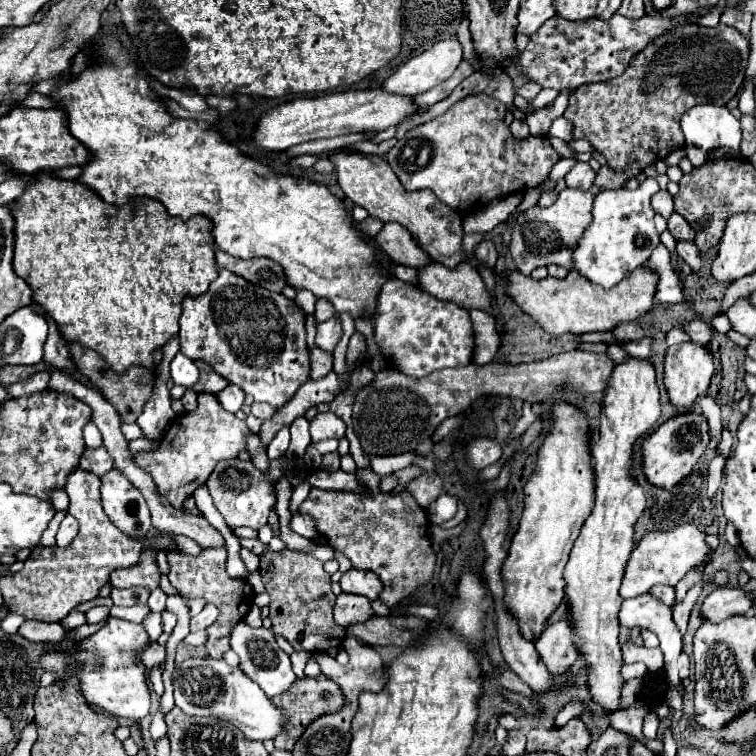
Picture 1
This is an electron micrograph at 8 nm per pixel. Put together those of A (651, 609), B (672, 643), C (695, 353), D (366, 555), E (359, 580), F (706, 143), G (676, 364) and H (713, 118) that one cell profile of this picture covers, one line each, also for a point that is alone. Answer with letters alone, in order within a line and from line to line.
A B
C G
D
E
F H

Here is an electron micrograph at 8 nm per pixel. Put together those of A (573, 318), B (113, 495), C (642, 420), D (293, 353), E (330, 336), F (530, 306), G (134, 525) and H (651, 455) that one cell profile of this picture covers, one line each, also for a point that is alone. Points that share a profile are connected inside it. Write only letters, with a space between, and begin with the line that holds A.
A F
B G
C
D
E
H

